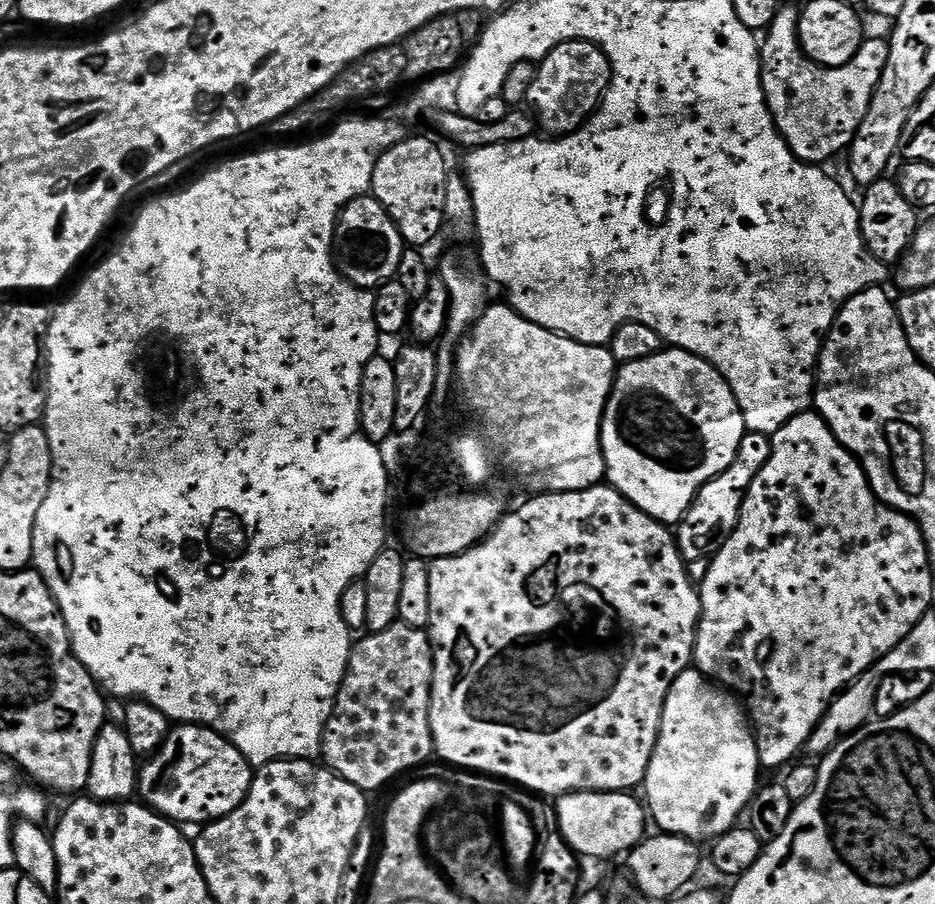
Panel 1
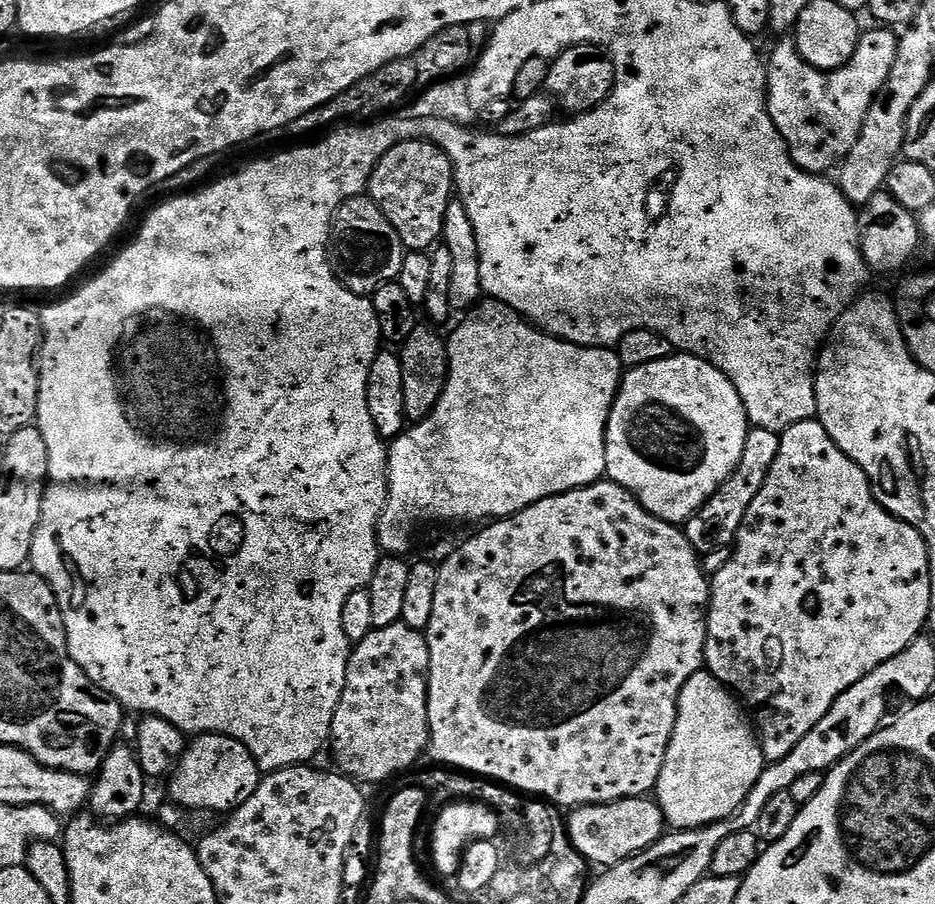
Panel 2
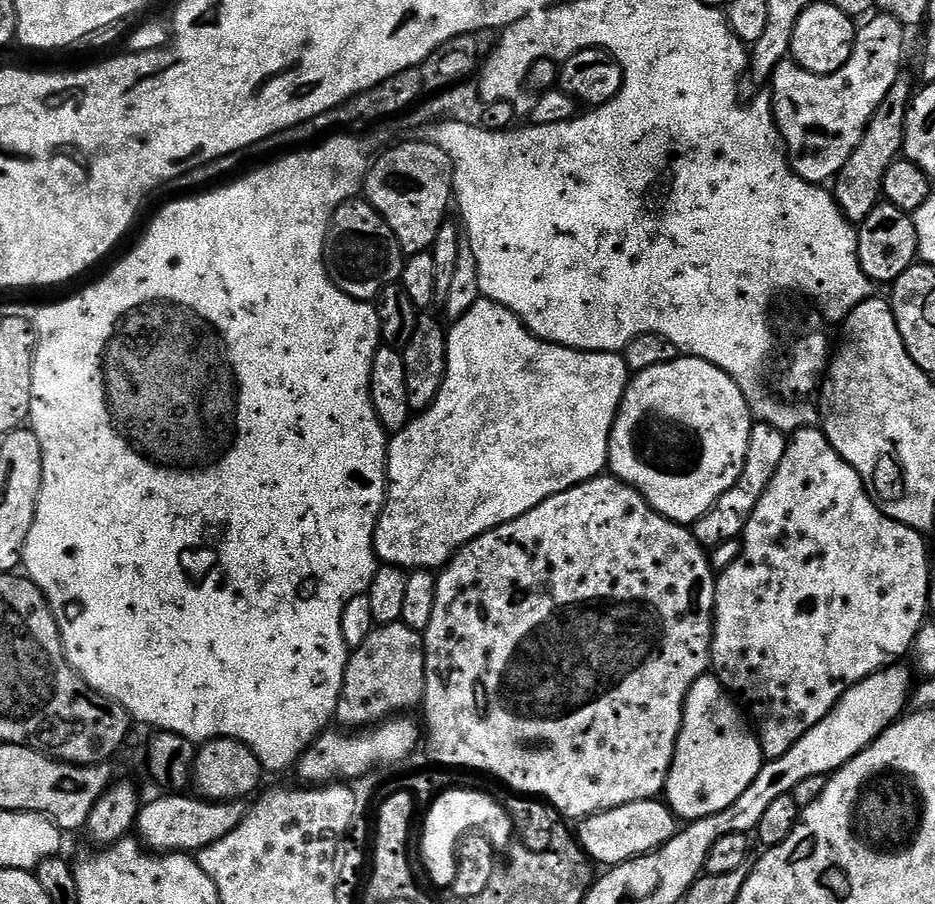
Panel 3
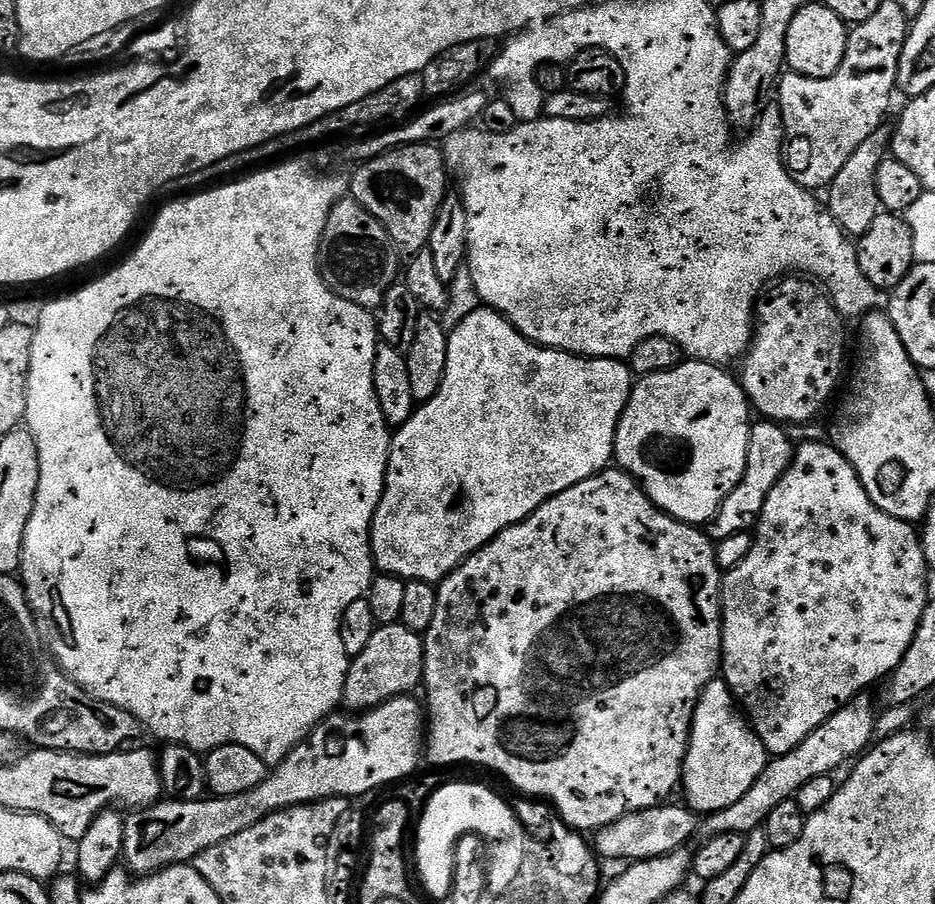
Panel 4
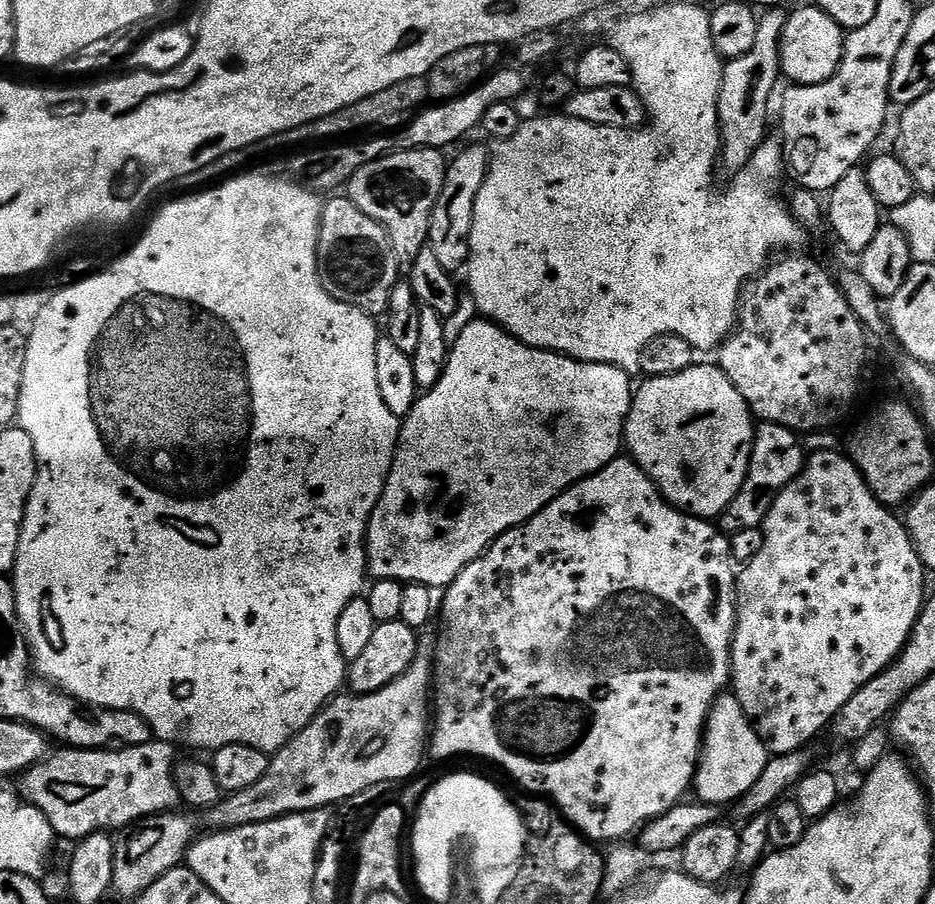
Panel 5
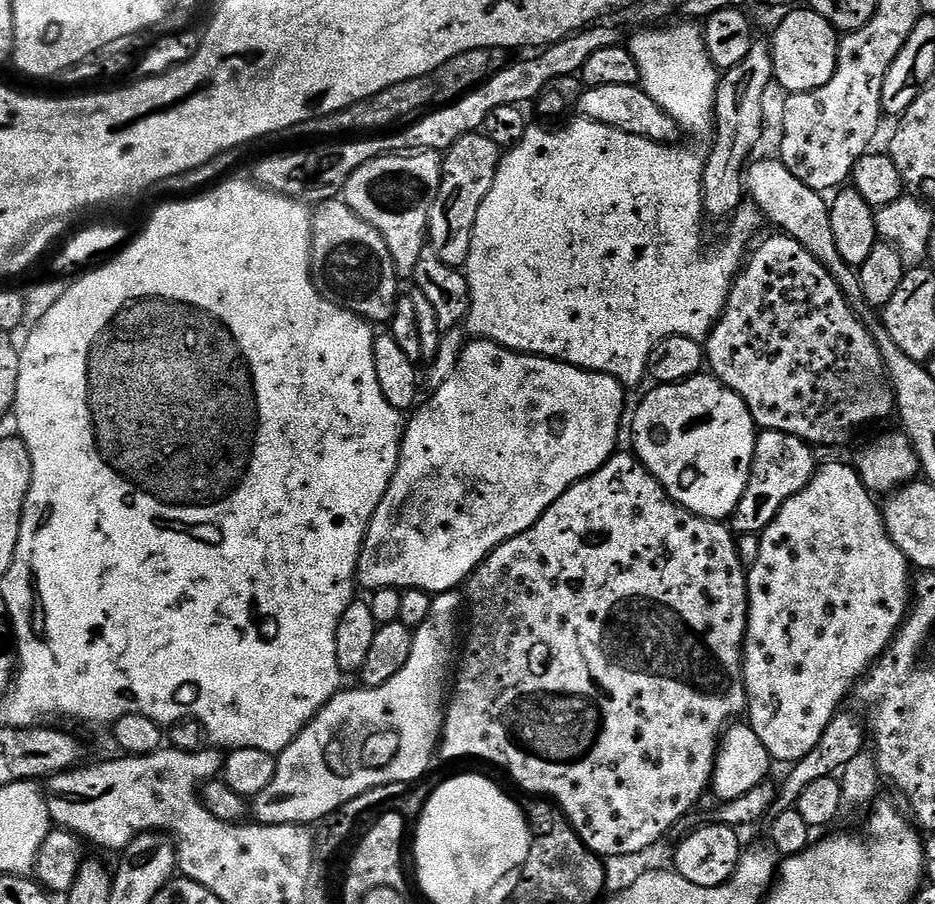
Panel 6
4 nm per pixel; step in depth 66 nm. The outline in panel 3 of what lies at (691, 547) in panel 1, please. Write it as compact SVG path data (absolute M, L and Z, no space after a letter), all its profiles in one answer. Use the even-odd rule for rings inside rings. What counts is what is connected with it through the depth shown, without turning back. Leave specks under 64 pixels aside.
M753 423L750 430L750 446L746 450L744 473L740 475L734 486L730 486L730 490L726 490L726 494L722 494L722 498L718 498L718 502L714 502L712 509L701 520L697 520L695 524L691 525L694 538L705 550L720 548L723 544L730 543L731 540L739 541L743 537L746 522L750 522L750 514L754 514L754 506L758 506L758 498L762 498L762 494L766 494L766 486L770 486L770 478L774 478L778 465L782 462L782 454L786 454L788 441L789 437L782 430L769 424Z

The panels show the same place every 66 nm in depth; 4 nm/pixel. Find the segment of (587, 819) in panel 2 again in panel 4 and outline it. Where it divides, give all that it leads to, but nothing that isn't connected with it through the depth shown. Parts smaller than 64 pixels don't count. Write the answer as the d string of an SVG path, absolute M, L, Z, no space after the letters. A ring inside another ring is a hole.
M665 803L663 806L647 808L641 812L631 812L616 822L599 829L594 836L594 848L605 861L624 860L623 862L635 862L637 860L649 860L655 856L664 856L667 852L673 852L685 847L688 839L698 832L698 816L691 808Z

